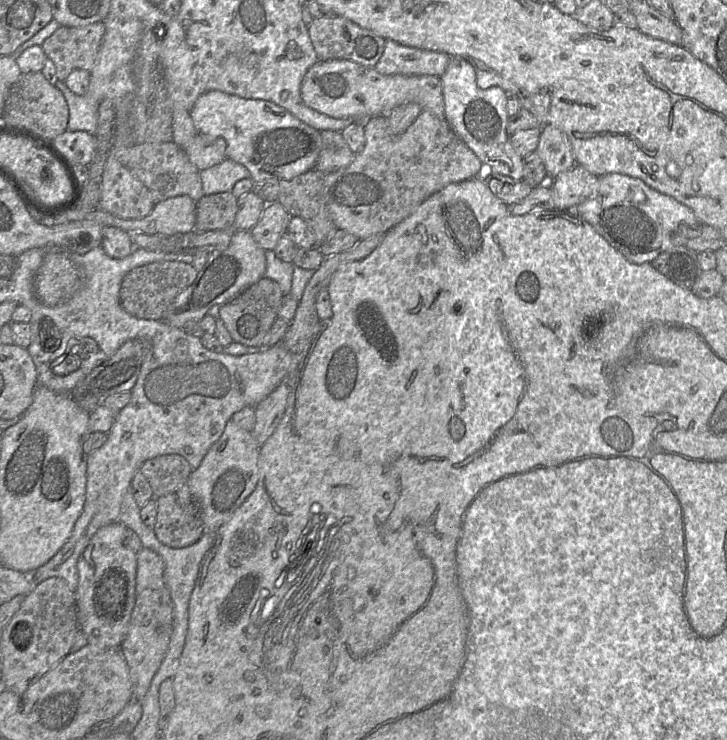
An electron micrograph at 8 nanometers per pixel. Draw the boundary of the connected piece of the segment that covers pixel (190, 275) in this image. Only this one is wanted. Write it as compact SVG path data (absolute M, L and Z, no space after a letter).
M162 261L136 267L121 283L120 304L131 316L146 320L161 320L176 296L190 286L197 277L192 265L180 261Z

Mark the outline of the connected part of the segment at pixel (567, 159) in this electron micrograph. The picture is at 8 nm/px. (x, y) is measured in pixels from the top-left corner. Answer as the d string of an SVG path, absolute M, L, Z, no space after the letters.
M552 125L542 126L535 151L544 163L547 180L576 165L567 135Z

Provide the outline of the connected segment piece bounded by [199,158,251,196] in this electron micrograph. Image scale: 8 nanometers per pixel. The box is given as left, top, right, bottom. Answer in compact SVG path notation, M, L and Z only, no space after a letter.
M228 158L199 173L204 196L231 192L239 180L251 177L246 167Z

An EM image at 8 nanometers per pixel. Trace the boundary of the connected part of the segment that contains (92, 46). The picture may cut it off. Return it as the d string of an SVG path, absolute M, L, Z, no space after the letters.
M103 21L80 27L60 25L41 44L55 65L58 80L64 81L75 69L91 71L105 31Z

